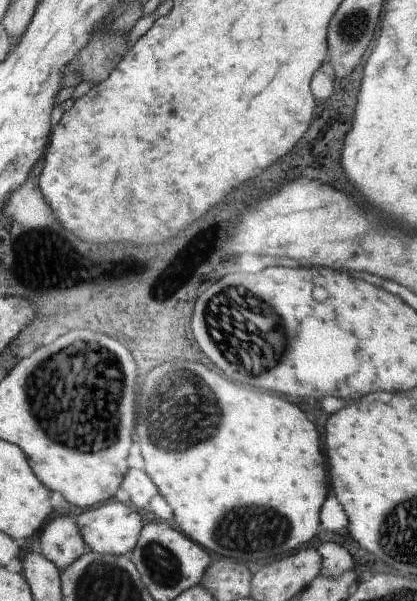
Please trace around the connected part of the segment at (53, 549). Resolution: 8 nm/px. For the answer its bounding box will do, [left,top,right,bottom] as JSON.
[38,514,88,572]

